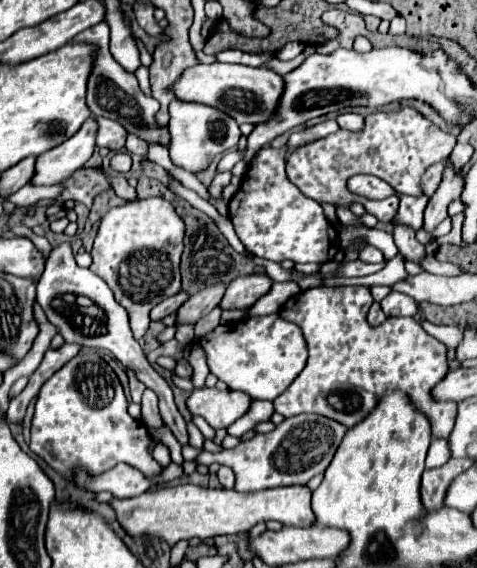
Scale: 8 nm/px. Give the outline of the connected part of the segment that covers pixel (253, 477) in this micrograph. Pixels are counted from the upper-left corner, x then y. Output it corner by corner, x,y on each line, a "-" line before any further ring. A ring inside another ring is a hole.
302,413
284,419
280,425
276,425
274,431
266,435
254,435
252,439
238,443
234,449
222,449
218,453
202,451
196,463
228,465
236,475
234,491
260,491
286,485
306,485
314,475
326,471
336,449
342,443
344,433
346,427
334,419
316,413

